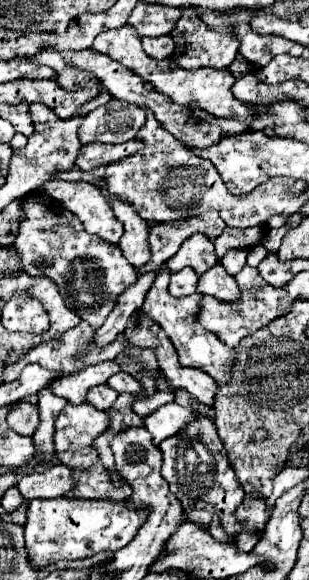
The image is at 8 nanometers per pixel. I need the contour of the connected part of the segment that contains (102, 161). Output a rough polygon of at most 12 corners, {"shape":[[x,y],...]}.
{"shape":[[140,140],[124,144],[86,144],[76,156],[84,172],[118,162],[142,148]]}

